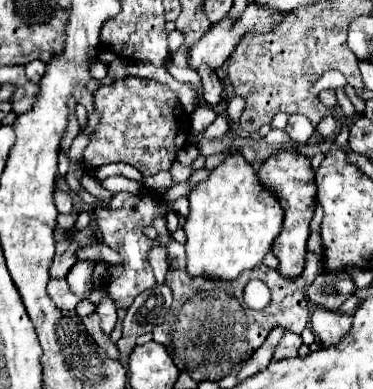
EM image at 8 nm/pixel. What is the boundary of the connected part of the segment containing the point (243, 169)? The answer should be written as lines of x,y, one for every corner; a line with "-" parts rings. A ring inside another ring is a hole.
239,152
227,156
205,182
191,190
189,204
191,212
183,230
187,234
187,274
193,276
237,280
241,272
263,262
283,226
283,210
277,198
259,184
255,168

